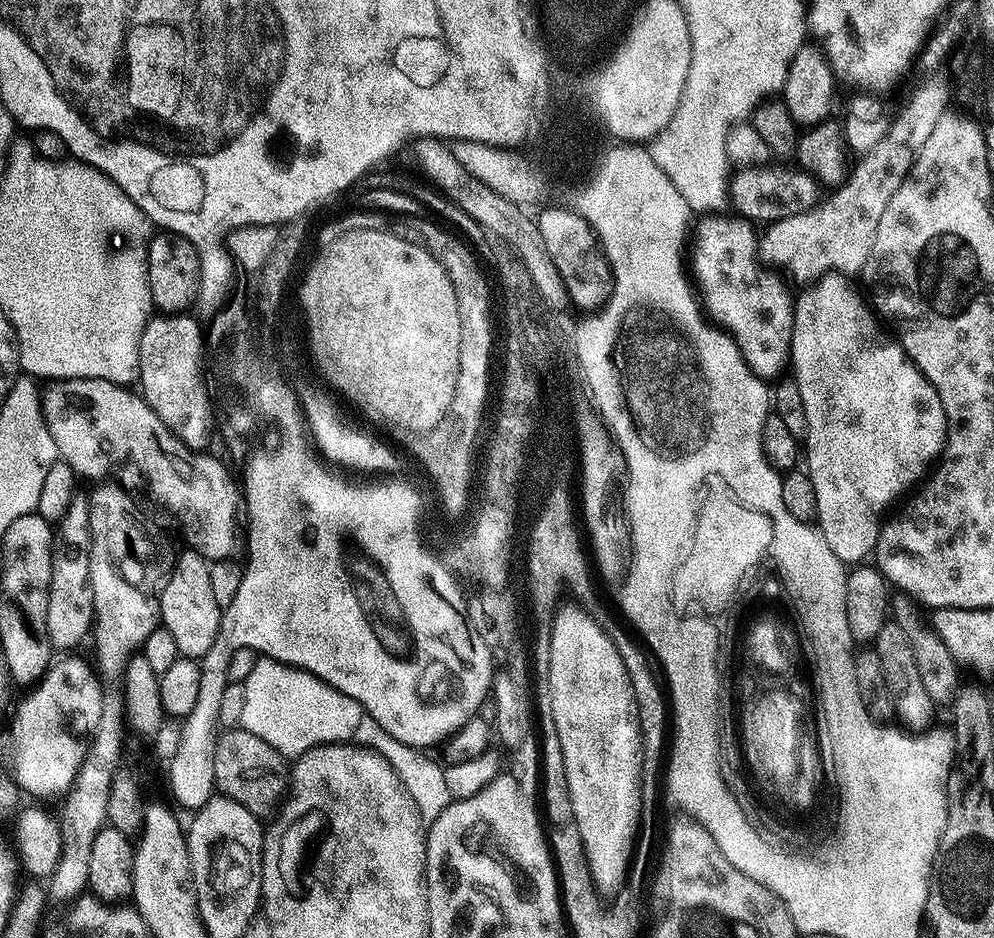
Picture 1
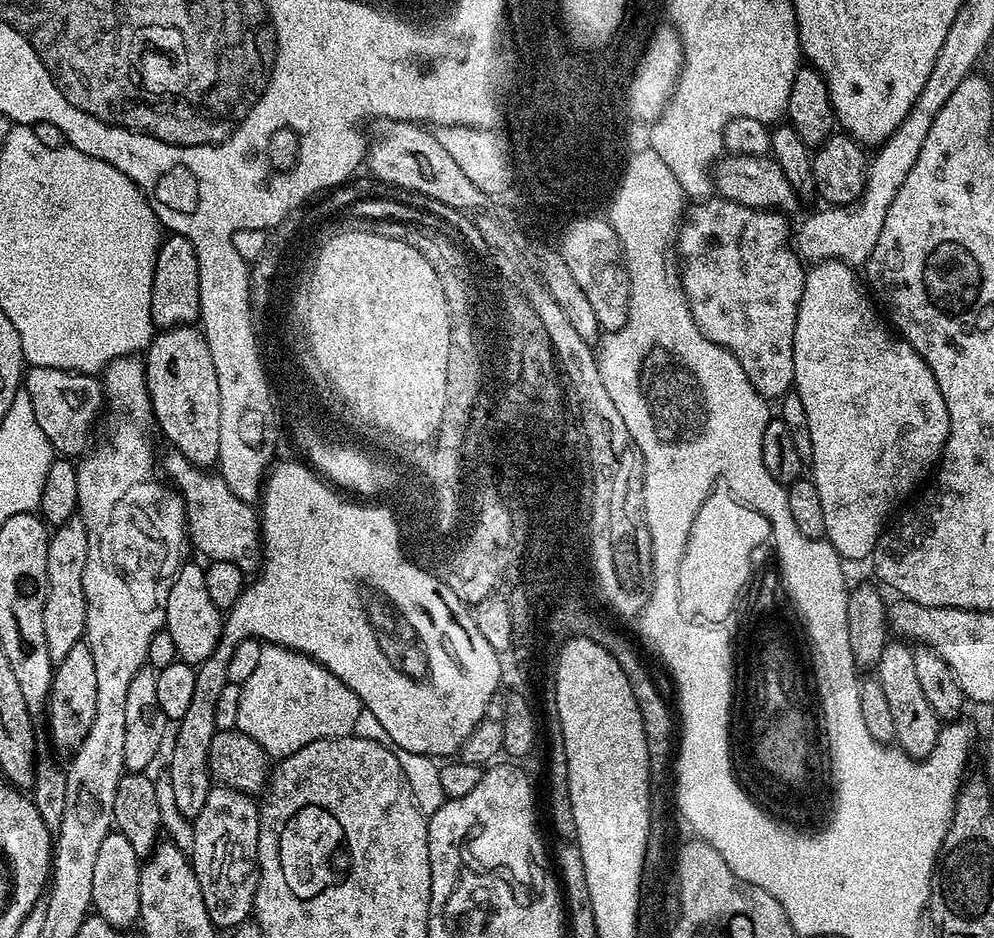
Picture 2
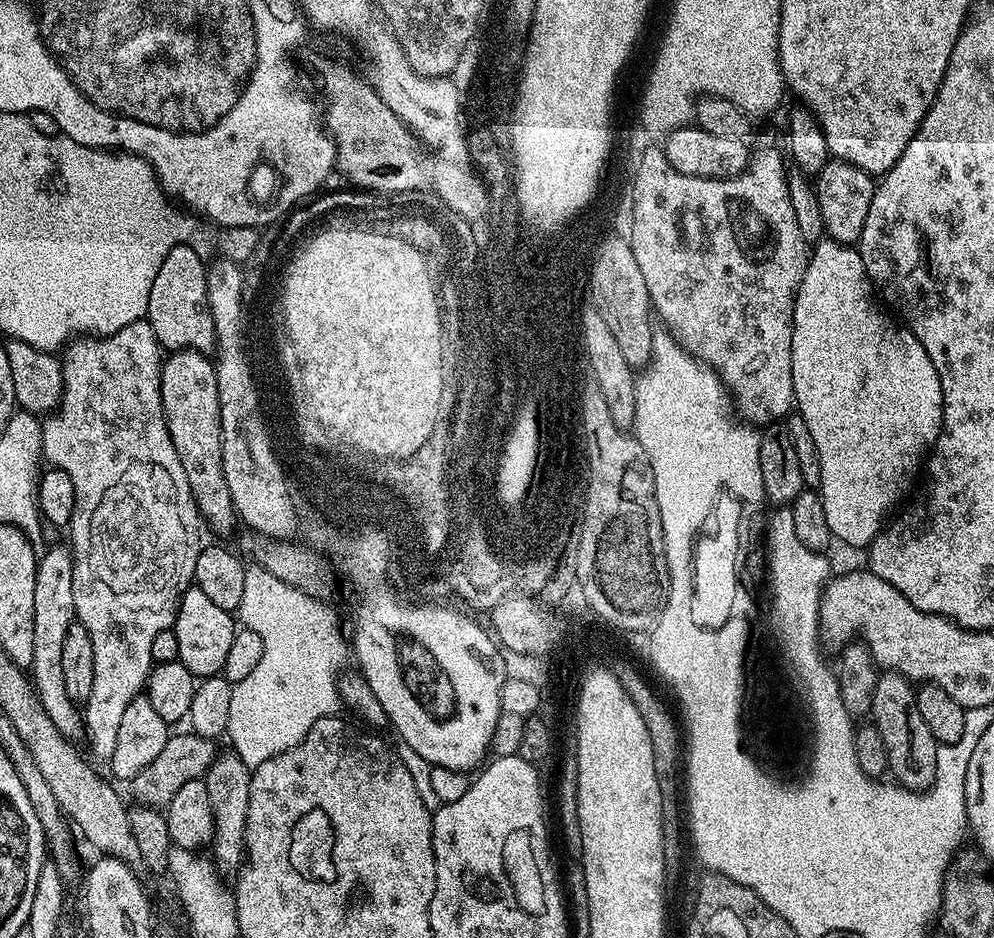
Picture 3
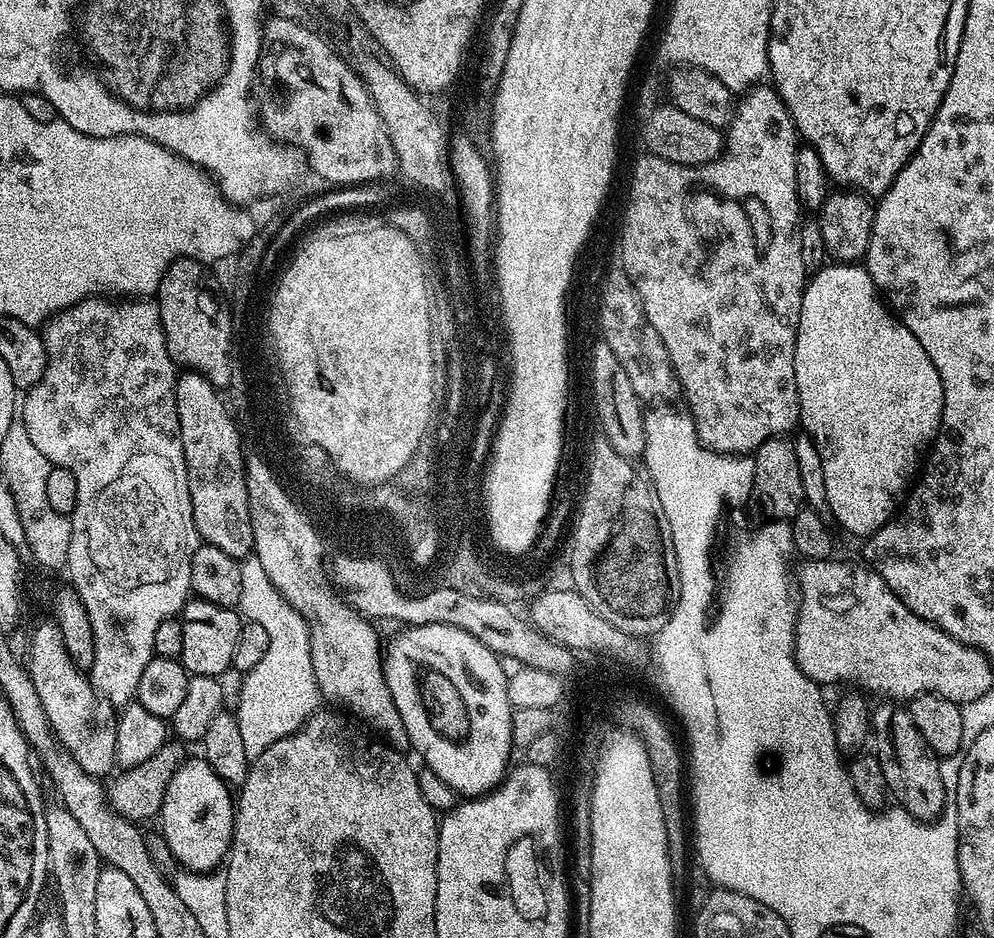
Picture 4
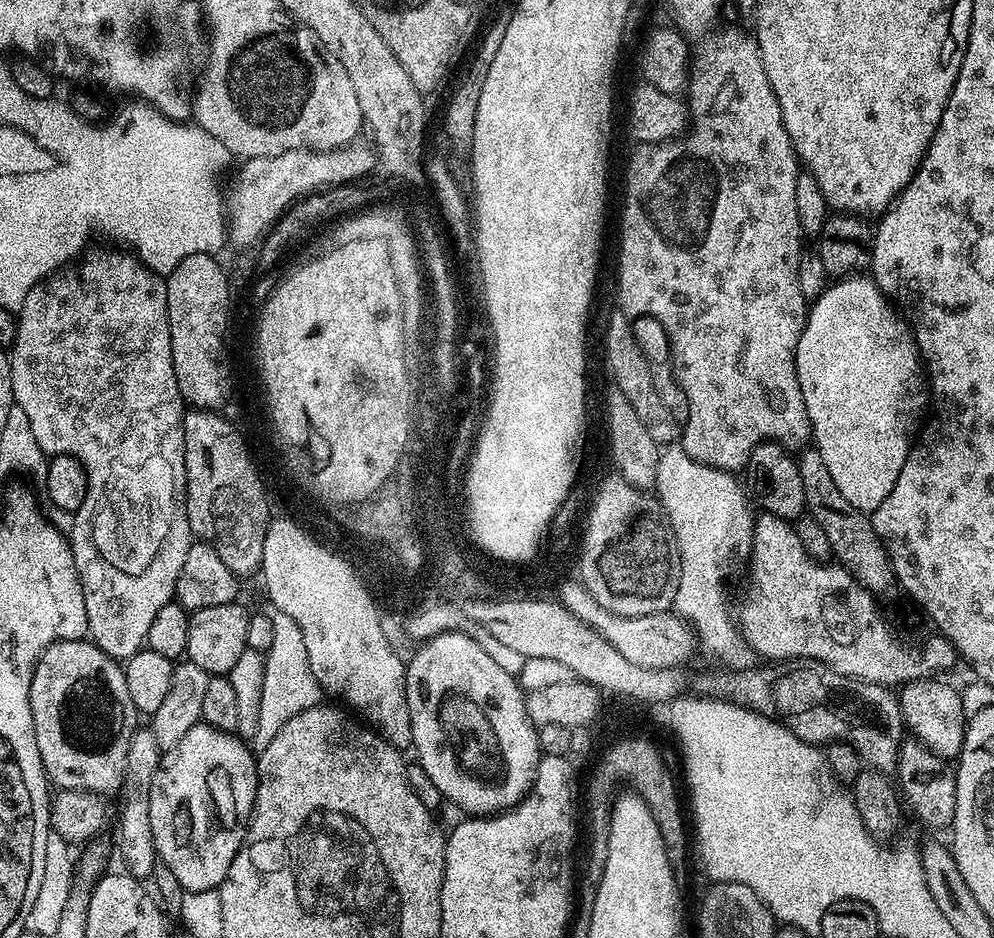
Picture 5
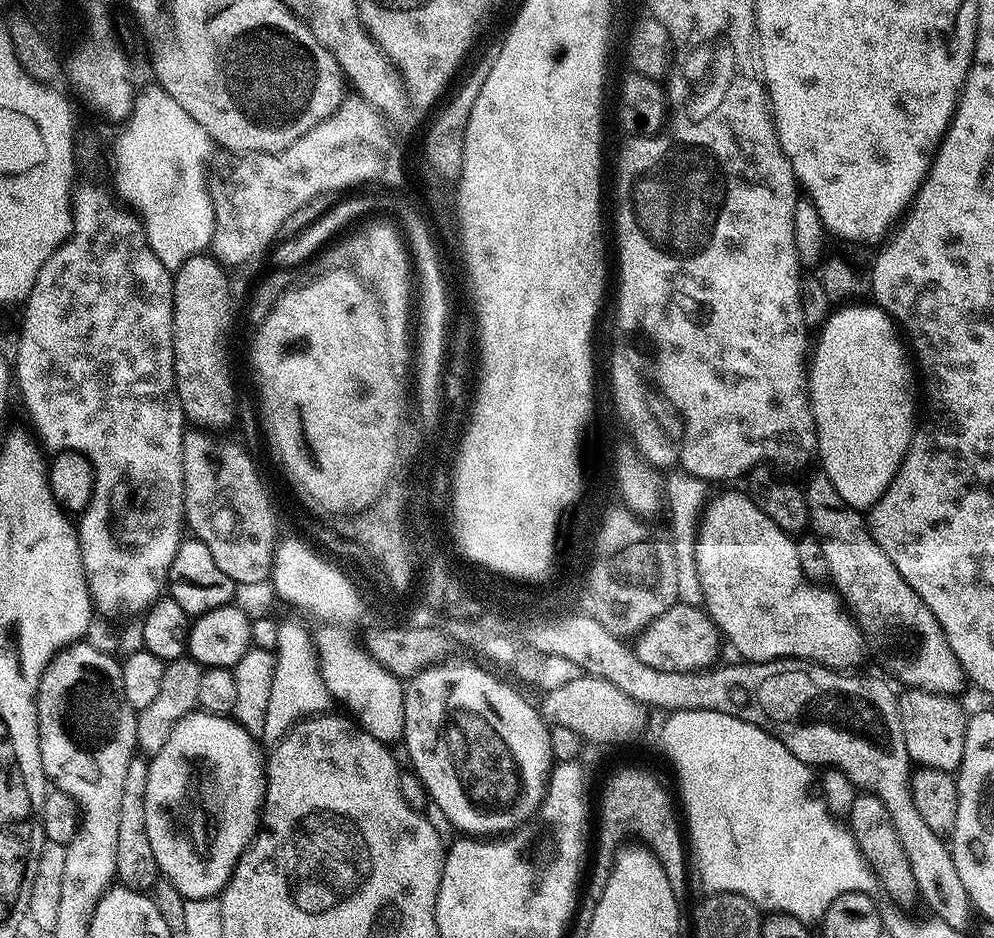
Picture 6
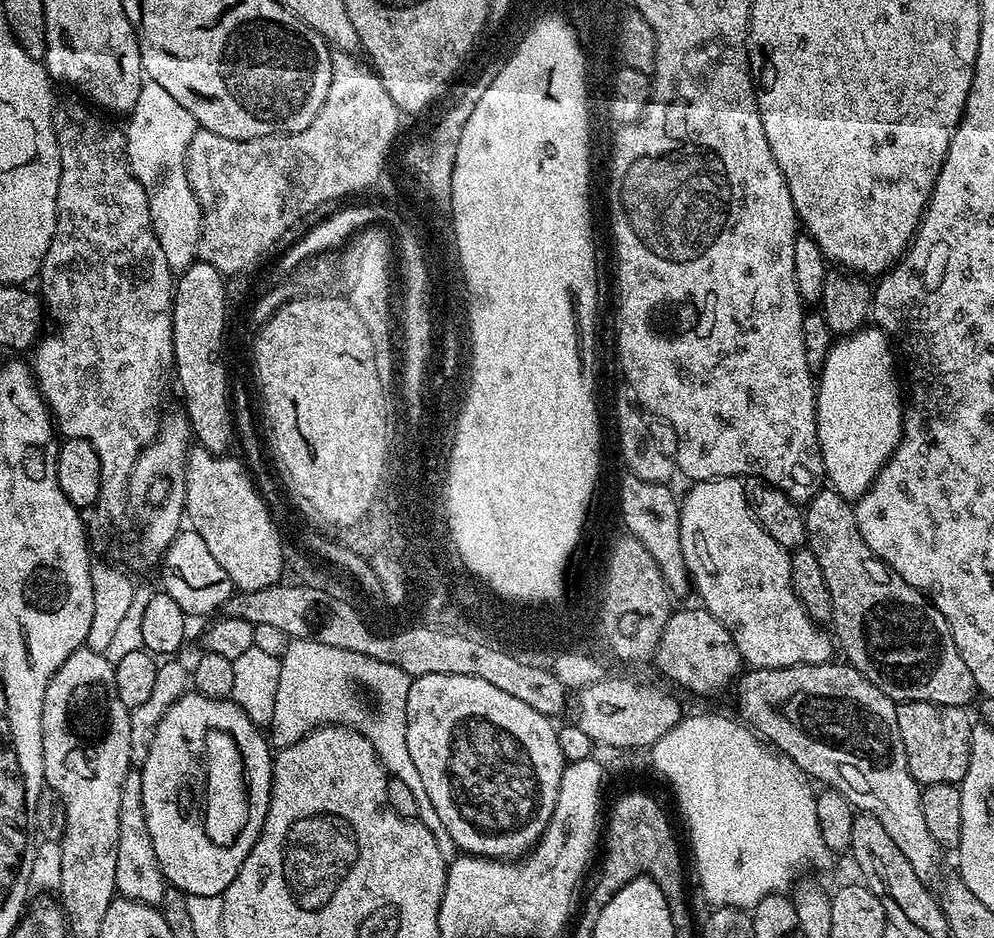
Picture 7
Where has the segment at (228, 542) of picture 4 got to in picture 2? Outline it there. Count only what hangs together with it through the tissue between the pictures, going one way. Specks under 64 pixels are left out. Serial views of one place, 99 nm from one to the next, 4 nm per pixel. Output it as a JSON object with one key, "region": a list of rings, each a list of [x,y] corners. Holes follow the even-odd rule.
{"region":[[[196,326],[157,331],[143,361],[155,427],[164,431],[175,451],[198,467],[211,469],[218,458],[220,403],[218,374],[214,374],[214,361],[210,359],[210,346],[206,346],[203,331]]]}

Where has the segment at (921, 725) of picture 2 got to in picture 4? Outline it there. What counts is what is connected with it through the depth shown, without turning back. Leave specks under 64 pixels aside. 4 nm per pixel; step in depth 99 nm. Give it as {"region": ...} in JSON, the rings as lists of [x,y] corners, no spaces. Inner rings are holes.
{"region":[[[880,702],[877,708],[875,706],[871,709],[870,732],[874,740],[876,736],[875,751],[882,766],[882,774],[886,774],[886,786],[891,799],[896,799],[893,801],[916,820],[939,820],[940,815],[946,811],[944,799],[947,796],[949,799],[950,792],[944,789],[944,776],[940,773],[941,761],[926,738],[918,734],[918,726],[914,726],[914,718],[910,718],[907,707]]]}

